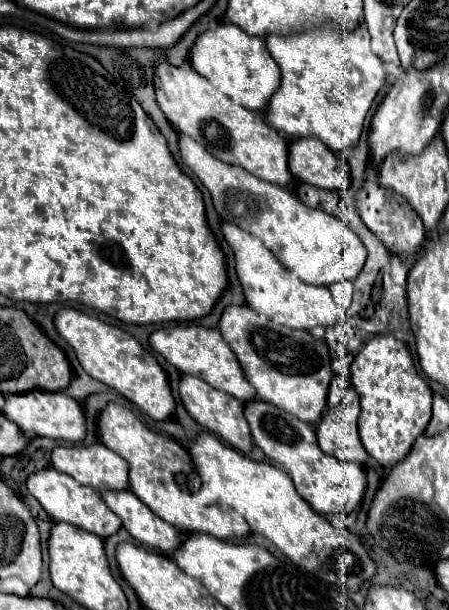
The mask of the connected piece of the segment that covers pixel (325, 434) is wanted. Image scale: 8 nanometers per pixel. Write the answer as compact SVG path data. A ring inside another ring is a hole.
M353 387L345 389L345 395L335 409L327 409L317 425L319 447L341 461L365 463L369 459L357 433L359 419L359 395Z

